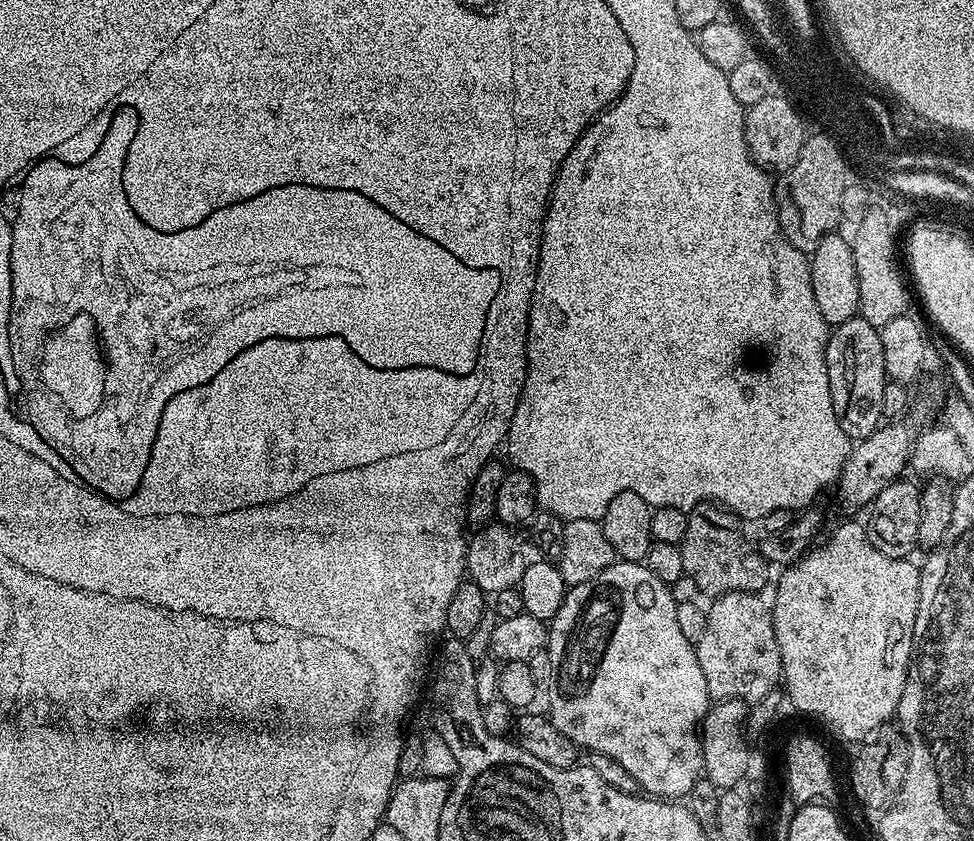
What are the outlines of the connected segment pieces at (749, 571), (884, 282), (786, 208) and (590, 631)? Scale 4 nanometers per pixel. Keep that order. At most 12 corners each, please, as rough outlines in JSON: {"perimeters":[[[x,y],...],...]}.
{"perimeters":[[[688,512],[684,575],[705,597],[763,593],[770,566],[741,521]],[[883,207],[850,243],[859,319],[881,329],[909,311],[910,284]],[[809,135],[775,177],[776,213],[798,251],[842,224],[841,145]],[[620,560],[568,588],[550,718],[647,795],[702,779],[676,599]]]}

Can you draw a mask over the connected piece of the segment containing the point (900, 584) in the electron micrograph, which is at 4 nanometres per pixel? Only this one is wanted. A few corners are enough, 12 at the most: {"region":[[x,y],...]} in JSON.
{"region":[[863,523],[783,569],[787,703],[845,736],[895,717],[920,568]]}

